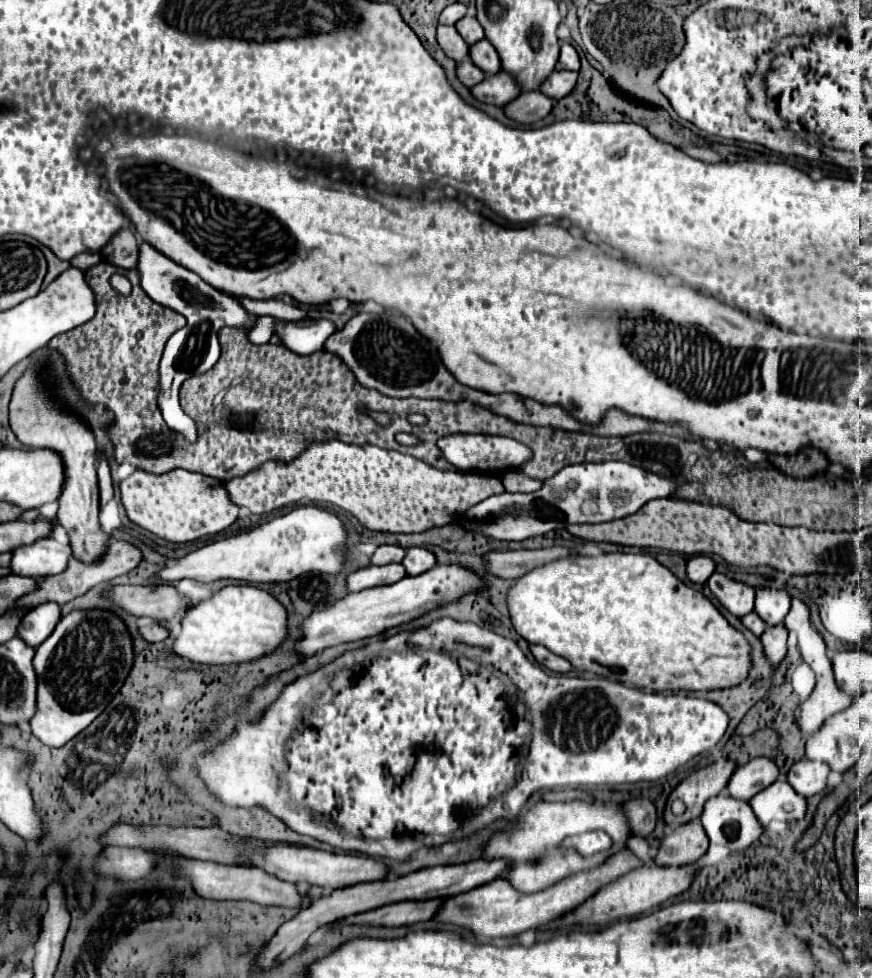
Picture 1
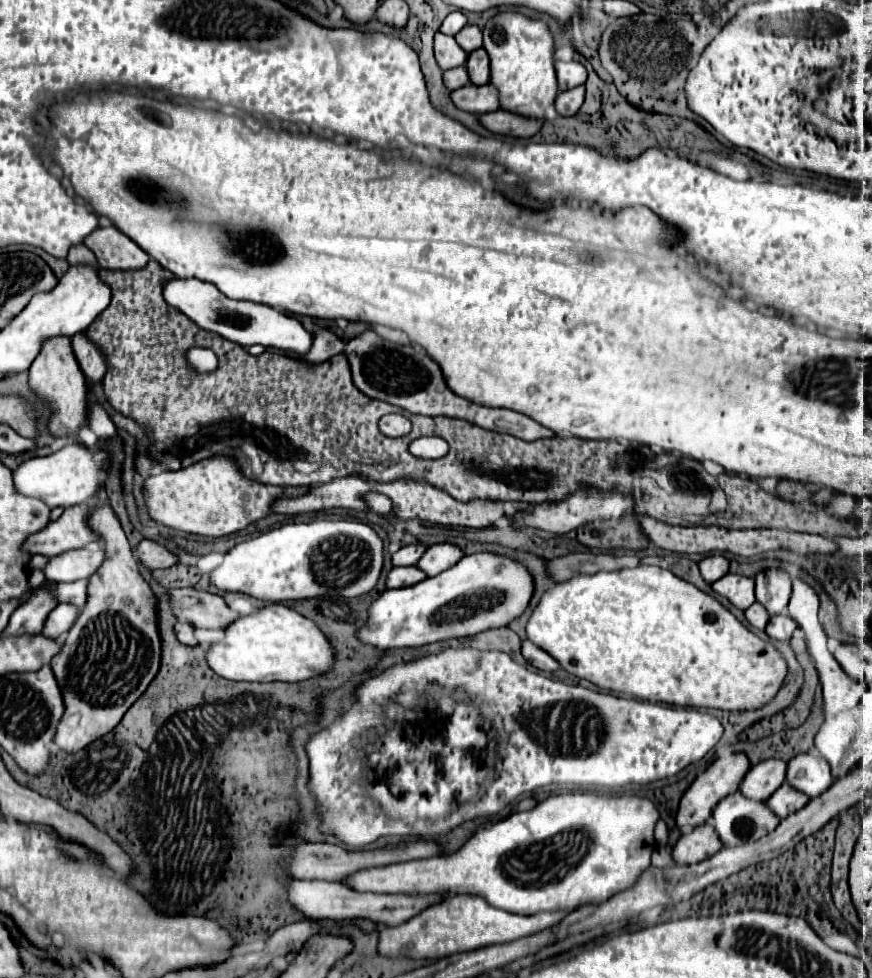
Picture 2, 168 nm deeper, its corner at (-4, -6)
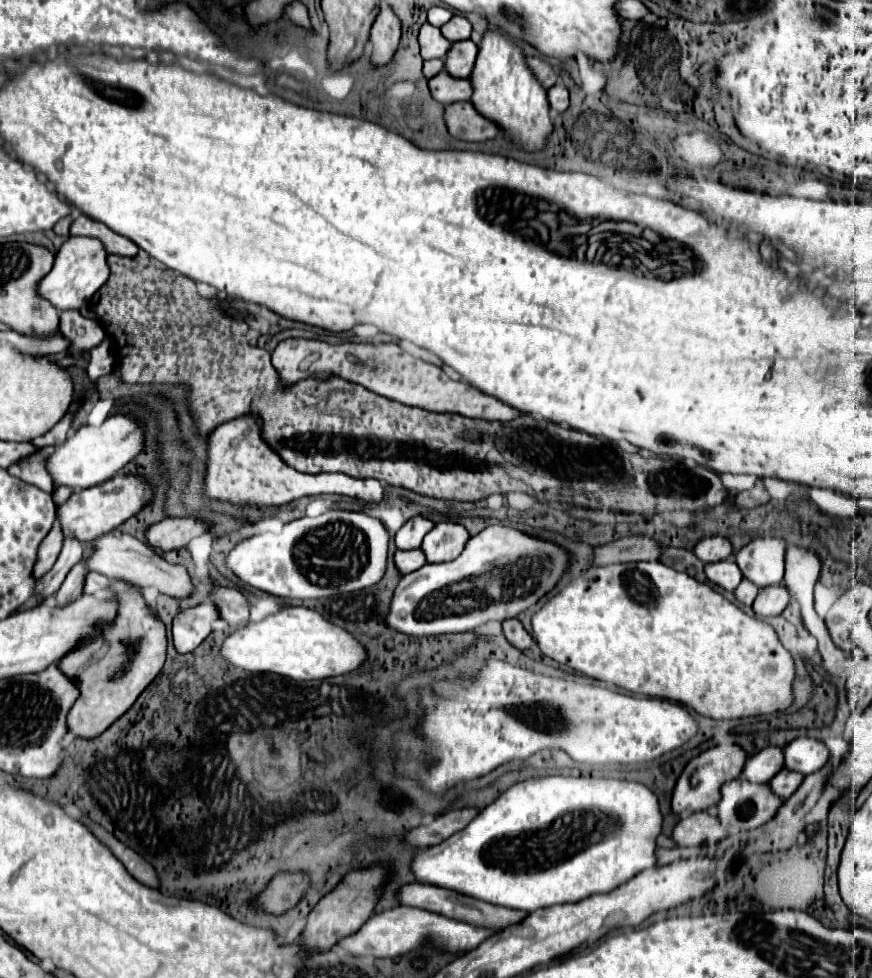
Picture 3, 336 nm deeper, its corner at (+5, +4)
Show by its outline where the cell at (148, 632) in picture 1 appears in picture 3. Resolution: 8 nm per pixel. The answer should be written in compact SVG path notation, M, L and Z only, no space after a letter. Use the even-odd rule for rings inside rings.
M206 601L196 607L184 609L174 617L174 647L178 653L194 651L212 631L212 621L218 619L214 603Z

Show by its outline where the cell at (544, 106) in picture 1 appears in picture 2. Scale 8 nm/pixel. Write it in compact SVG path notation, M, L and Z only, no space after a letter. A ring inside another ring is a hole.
M503 109L479 115L477 119L487 131L491 131L495 135L511 135L511 137L519 137L519 139L529 139L541 129L541 121L519 117L509 111L503 111Z

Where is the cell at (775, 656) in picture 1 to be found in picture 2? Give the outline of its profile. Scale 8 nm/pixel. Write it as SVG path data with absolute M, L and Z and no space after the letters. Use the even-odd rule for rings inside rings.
M781 613L781 615L773 615L765 627L765 633L771 637L771 639L791 639L791 633L795 631L797 623L787 615L787 613Z

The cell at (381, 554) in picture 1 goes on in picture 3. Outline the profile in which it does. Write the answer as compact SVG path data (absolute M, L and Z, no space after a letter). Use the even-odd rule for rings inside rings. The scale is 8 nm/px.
M412 517L408 519L402 529L396 533L396 547L398 549L420 549L424 535L434 527L432 521L424 519L424 517Z

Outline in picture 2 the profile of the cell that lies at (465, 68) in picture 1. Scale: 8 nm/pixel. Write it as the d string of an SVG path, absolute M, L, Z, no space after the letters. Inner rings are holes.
M455 67L455 69L447 69L443 73L443 83L449 91L457 89L457 87L463 87L463 85L469 85L469 75L467 75L467 69L465 67Z

